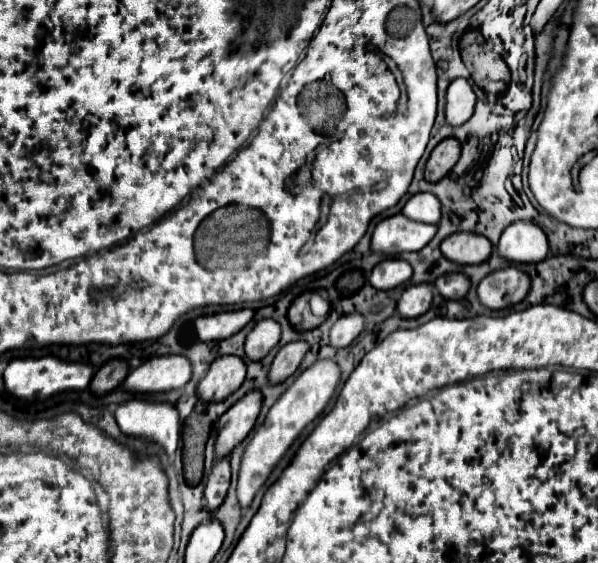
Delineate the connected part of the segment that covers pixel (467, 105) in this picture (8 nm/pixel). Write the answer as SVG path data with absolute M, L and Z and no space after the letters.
M457 78L447 88L447 124L461 126L467 122L475 108L475 92L465 78Z

